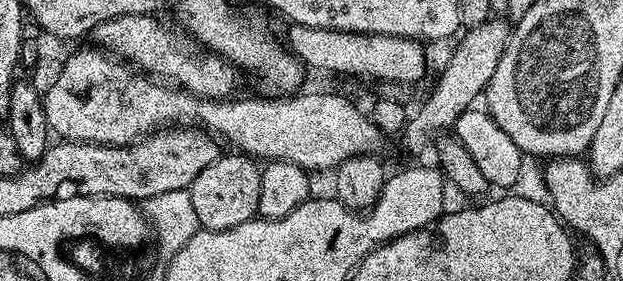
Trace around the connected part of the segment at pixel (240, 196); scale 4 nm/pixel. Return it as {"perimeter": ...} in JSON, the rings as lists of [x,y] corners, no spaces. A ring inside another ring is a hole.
{"perimeter":[[[245,154],[230,155],[234,156],[219,155],[212,166],[204,166],[188,189],[198,223],[208,232],[228,230],[258,216],[262,168]]]}

